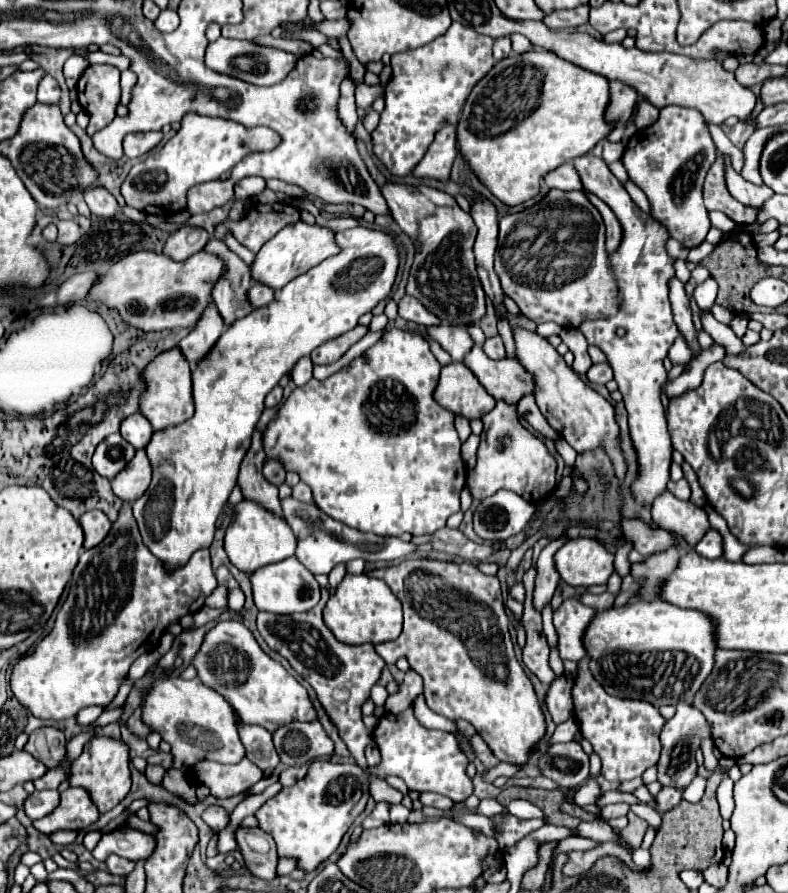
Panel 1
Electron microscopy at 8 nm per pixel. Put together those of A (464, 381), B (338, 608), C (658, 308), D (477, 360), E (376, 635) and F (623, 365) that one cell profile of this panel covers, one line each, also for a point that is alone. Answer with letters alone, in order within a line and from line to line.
A
B E
C F
D

